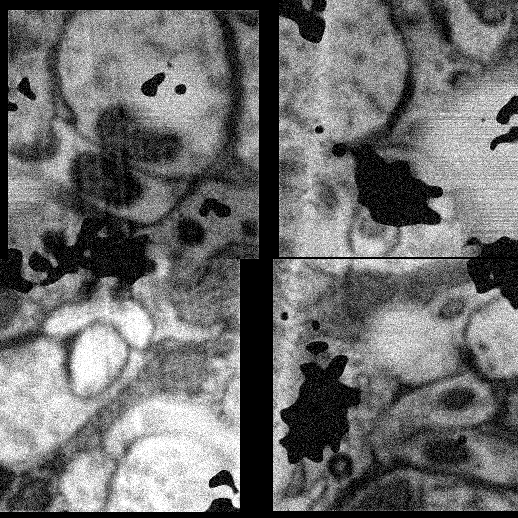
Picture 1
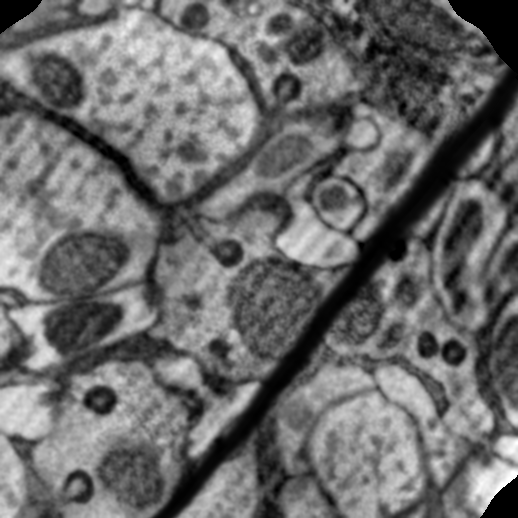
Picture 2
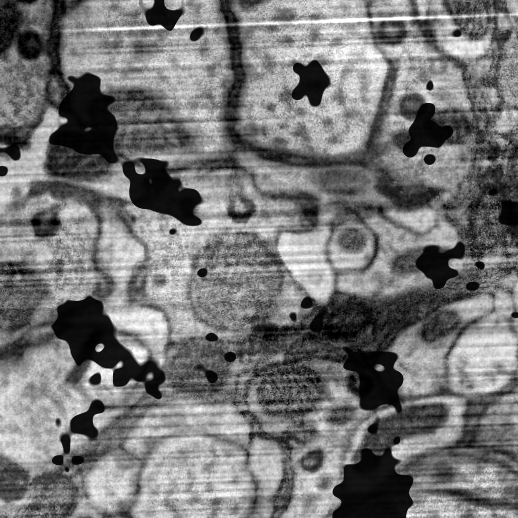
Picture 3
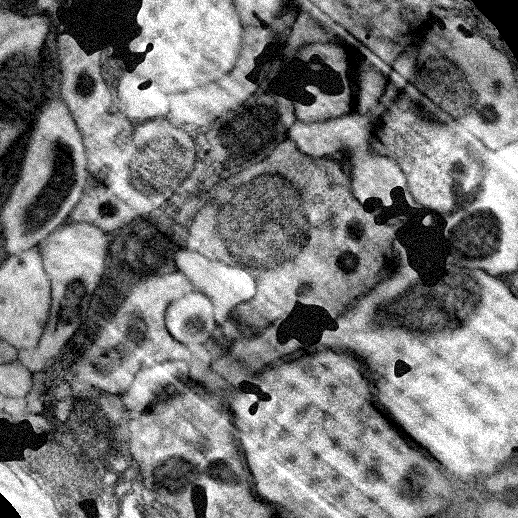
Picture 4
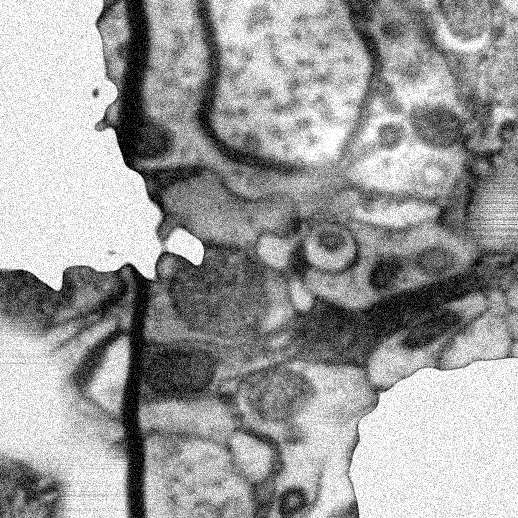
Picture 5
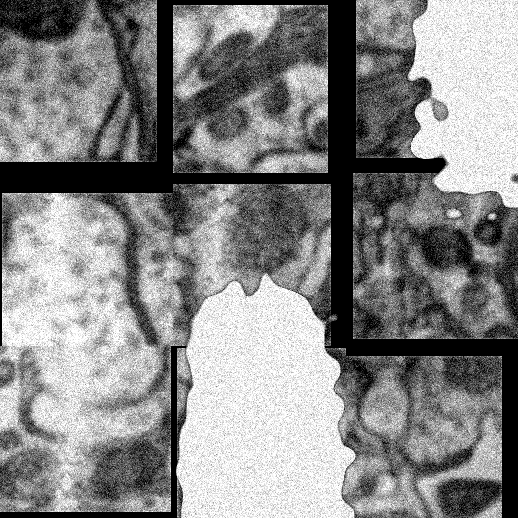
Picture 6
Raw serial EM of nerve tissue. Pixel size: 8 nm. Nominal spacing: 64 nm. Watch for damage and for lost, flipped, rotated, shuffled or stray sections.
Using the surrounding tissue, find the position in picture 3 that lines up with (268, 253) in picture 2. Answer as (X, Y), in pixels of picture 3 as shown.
(268, 235)

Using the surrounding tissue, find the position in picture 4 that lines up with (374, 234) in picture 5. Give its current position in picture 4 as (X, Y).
(164, 351)

